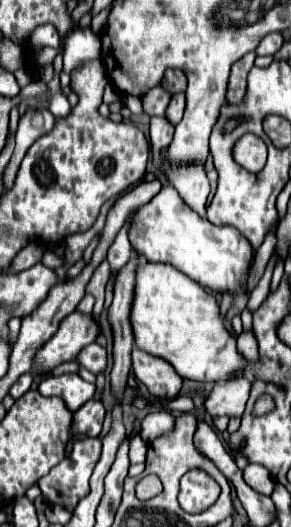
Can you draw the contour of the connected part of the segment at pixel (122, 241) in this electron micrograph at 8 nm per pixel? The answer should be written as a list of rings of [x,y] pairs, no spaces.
[[[133,214],[127,218],[127,222],[123,224],[123,228],[119,230],[117,238],[113,240],[113,244],[109,246],[107,252],[107,262],[110,264],[111,272],[117,274],[119,268],[129,260],[131,256],[131,242],[129,242],[129,226],[133,222]]]

